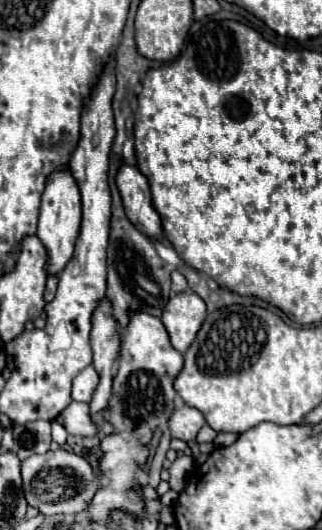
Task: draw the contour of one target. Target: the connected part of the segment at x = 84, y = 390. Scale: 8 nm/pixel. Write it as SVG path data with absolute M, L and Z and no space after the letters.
M92 366L84 368L72 382L72 400L88 402L92 398L94 388L98 386L98 374Z

